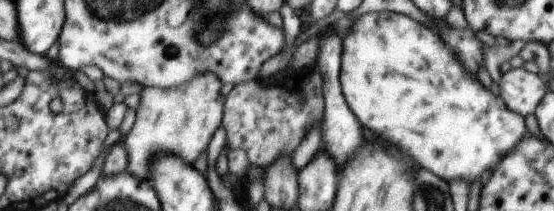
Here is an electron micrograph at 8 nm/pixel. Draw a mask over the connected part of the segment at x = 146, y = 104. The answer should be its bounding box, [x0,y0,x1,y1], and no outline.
[123,71,223,181]

